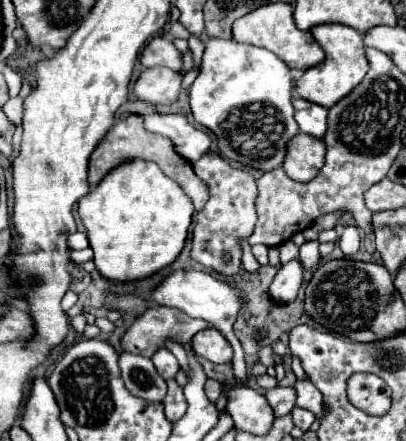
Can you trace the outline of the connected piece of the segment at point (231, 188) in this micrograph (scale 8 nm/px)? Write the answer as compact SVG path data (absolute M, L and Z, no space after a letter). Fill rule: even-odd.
M208 151L204 157L200 157L196 163L192 163L194 171L206 187L210 189L210 197L204 205L204 209L196 215L196 227L194 227L194 239L192 239L192 259L202 263L208 269L214 269L222 275L234 275L240 269L240 239L248 239L254 223L256 223L256 181L242 169L230 167L218 153ZM228 247L234 247L234 259L224 261L224 251Z

